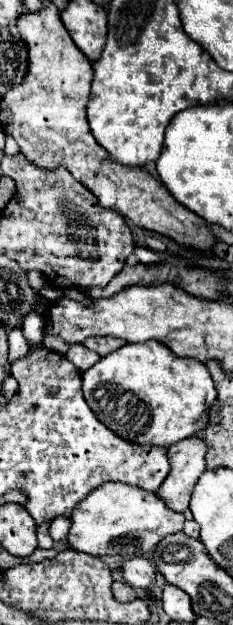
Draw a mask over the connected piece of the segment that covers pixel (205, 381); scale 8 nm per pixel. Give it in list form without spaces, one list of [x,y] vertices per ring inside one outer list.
[[[148,340],[144,344],[126,344],[120,350],[98,360],[90,370],[82,374],[84,398],[94,416],[116,436],[138,444],[138,446],[160,446],[170,448],[172,444],[190,438],[194,432],[208,424],[208,398],[216,398],[214,382],[206,366],[192,358],[178,358],[164,344]]]

